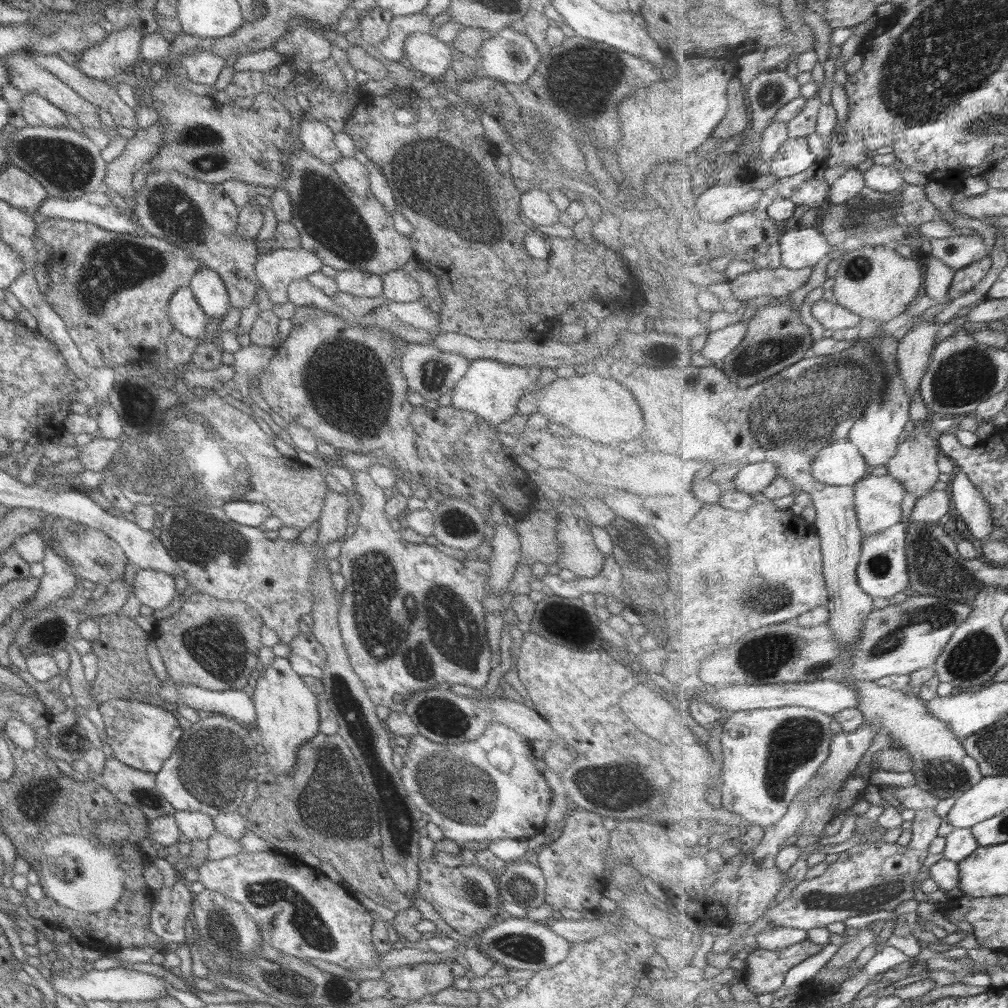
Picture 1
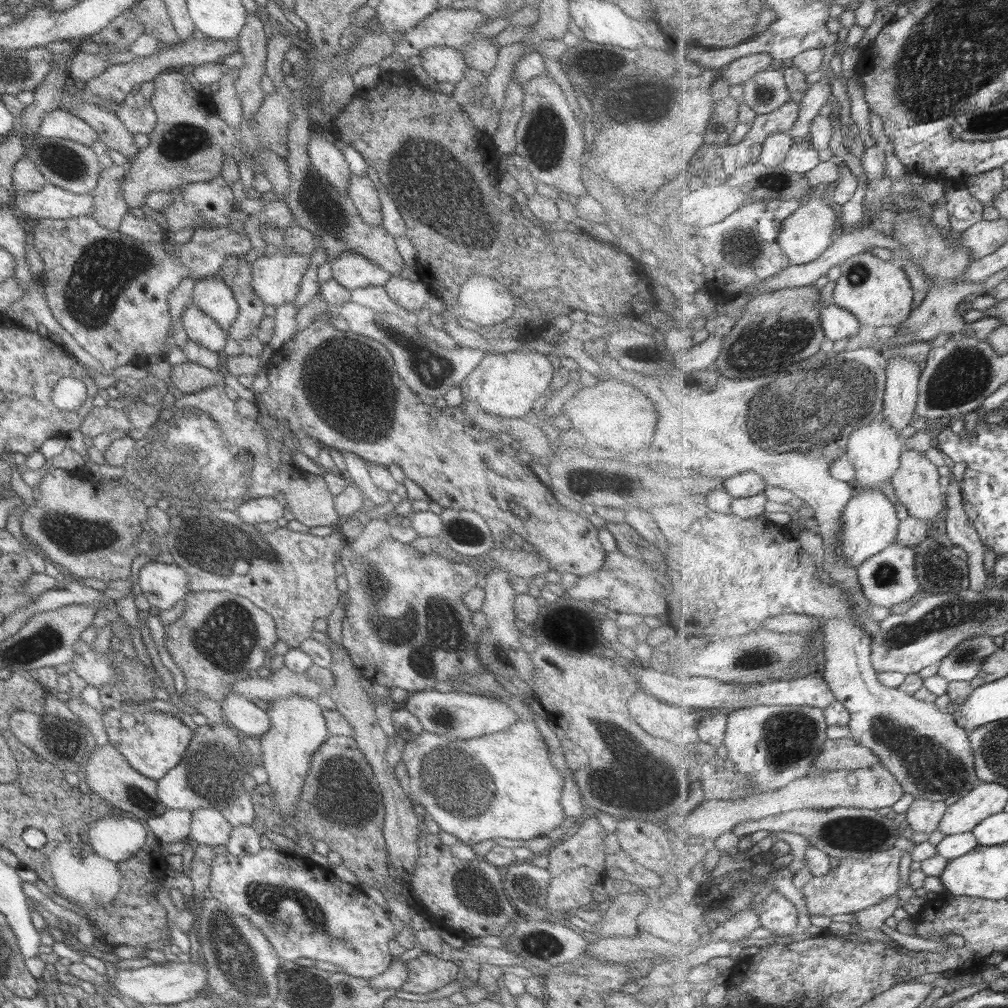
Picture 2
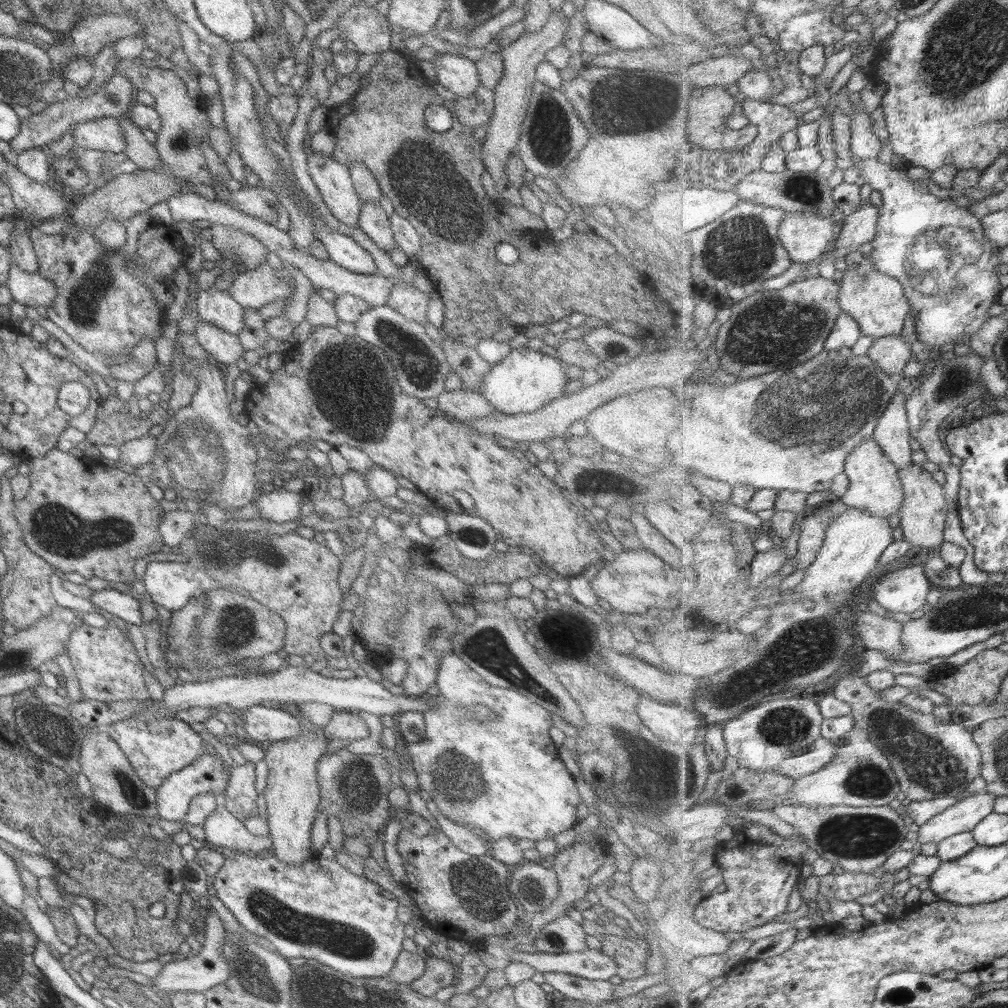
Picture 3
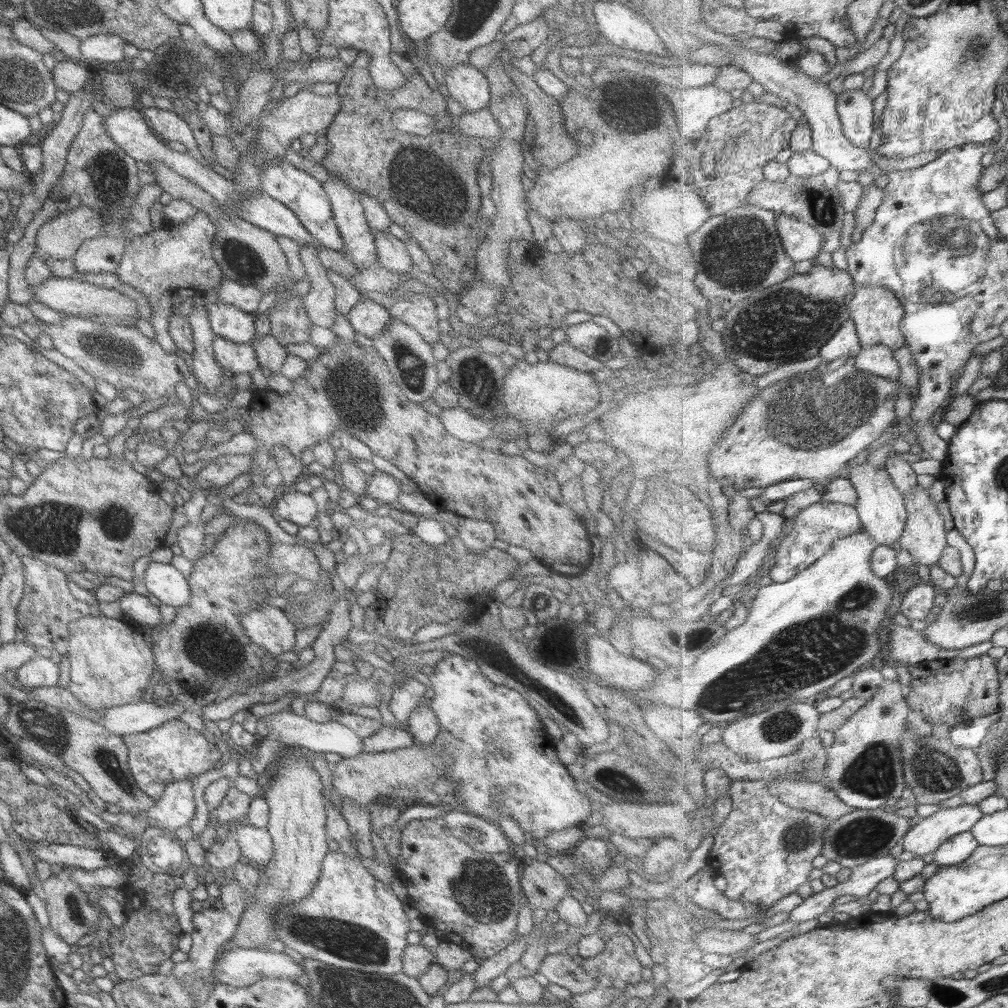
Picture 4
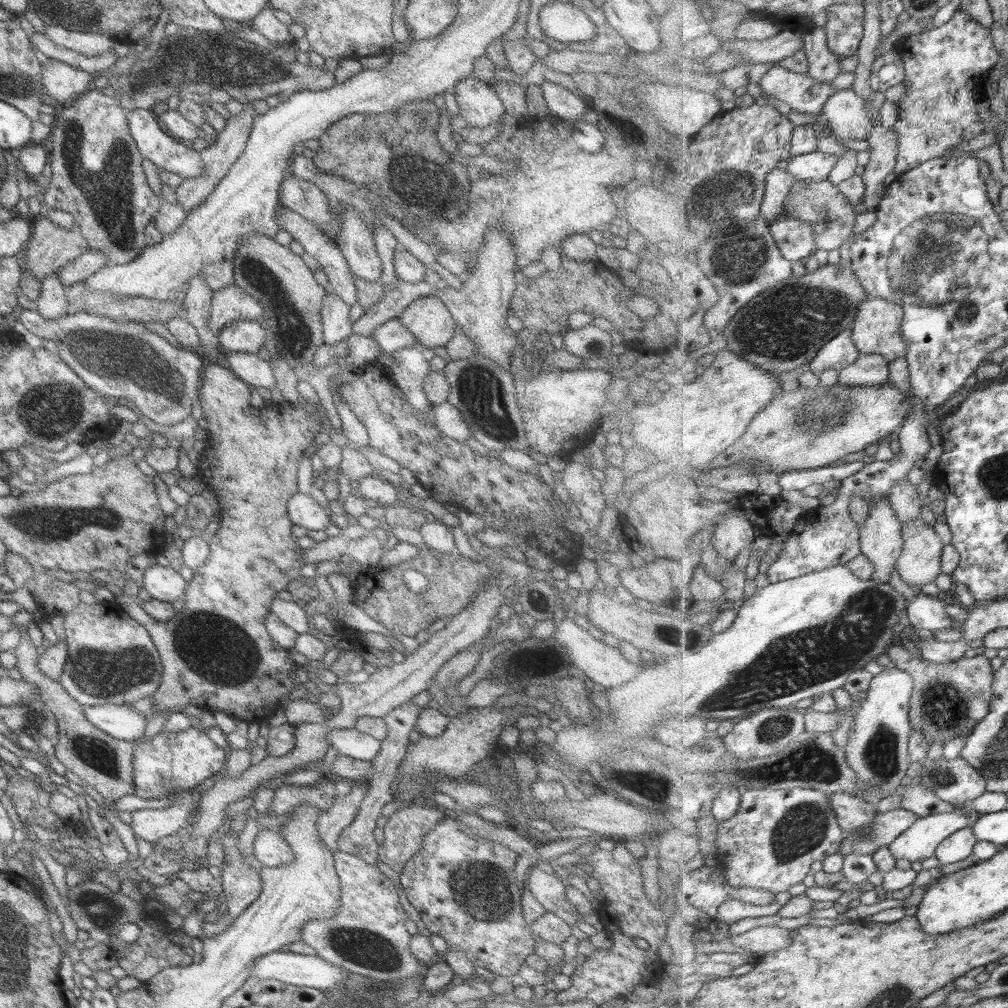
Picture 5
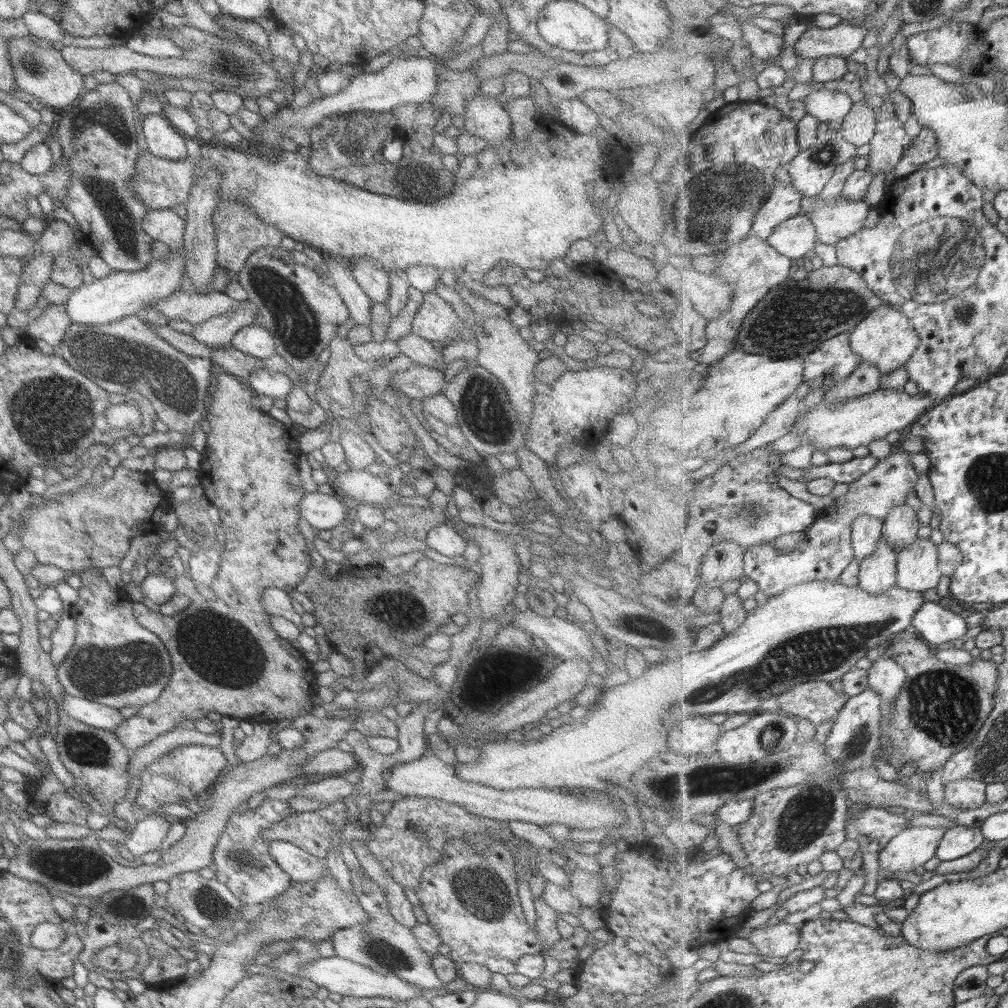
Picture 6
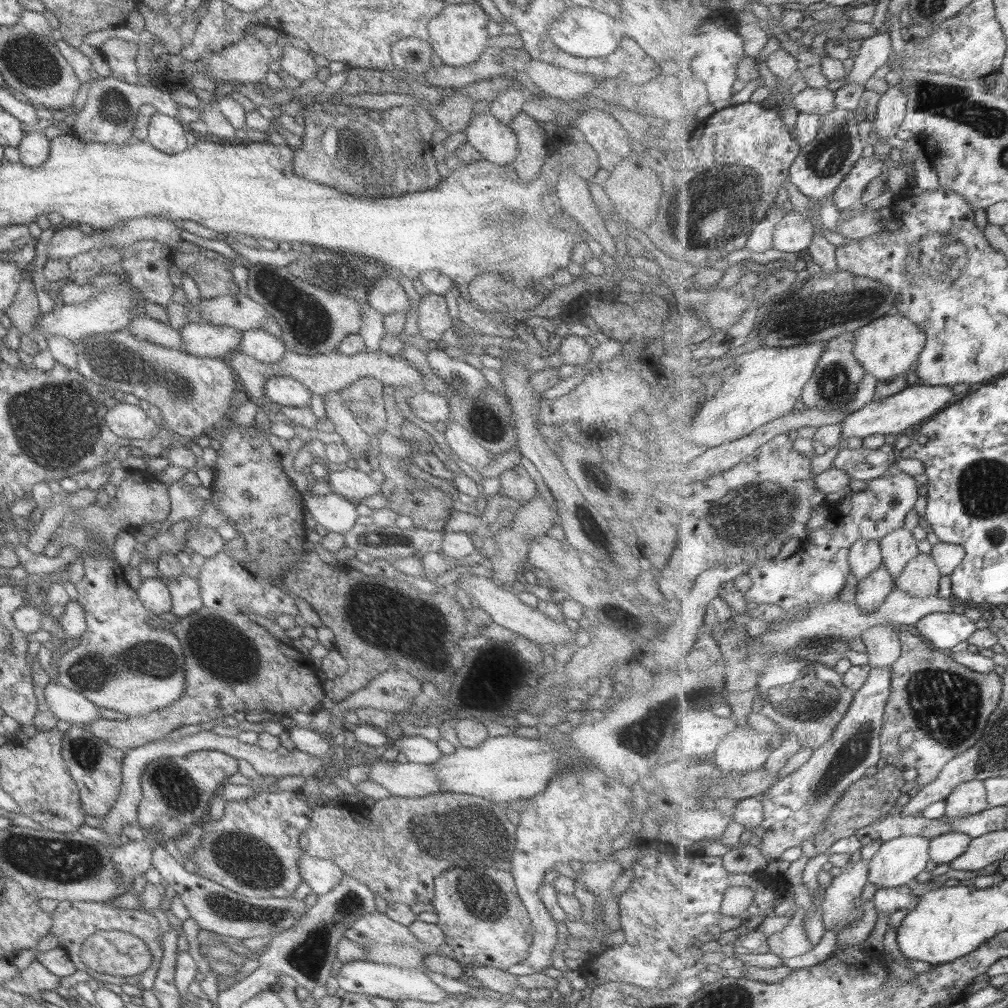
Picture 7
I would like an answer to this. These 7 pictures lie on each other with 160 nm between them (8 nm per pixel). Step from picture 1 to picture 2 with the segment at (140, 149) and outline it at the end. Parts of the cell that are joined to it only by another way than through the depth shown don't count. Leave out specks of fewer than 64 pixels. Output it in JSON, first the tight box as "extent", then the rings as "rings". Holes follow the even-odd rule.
{"extent":[91,156,132,231],"rings":[[[125,156],[127,162],[123,165],[112,165],[101,170],[91,195],[91,214],[99,226],[107,230],[117,231],[119,223],[127,213],[128,206],[120,195],[120,180],[132,158]]]}

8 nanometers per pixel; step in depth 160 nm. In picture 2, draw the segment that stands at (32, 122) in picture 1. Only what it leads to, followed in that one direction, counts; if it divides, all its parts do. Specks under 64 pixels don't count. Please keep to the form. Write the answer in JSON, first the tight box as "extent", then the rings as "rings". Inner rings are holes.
{"extent":[36,108,98,147],"rings":[[[56,108],[43,115],[36,134],[43,138],[65,138],[90,147],[94,140],[98,140],[97,133],[69,113]]]}

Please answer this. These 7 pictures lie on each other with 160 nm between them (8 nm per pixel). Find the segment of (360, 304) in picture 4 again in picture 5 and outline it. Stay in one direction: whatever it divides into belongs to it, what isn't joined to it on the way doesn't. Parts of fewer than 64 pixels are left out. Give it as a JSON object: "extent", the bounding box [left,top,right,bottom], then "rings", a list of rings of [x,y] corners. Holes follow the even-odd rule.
{"extent":[369,317,419,355],"rings":[[[395,317],[375,328],[369,336],[371,340],[375,340],[375,344],[383,353],[389,355],[409,347],[419,346],[415,337],[411,336]]]}

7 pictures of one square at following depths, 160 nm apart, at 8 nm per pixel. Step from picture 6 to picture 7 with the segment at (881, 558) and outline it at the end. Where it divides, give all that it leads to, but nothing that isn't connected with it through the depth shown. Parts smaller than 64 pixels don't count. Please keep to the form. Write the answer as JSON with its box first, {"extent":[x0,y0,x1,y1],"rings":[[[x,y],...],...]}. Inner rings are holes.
{"extent":[857,564,894,614],"rings":[[[882,564],[858,584],[857,605],[866,614],[875,612],[885,605],[885,600],[894,590],[894,578],[890,570]]]}

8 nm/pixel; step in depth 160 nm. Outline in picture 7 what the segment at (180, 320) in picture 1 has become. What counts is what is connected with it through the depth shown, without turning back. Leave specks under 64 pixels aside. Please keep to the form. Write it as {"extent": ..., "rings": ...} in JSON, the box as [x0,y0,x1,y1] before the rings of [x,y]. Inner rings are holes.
{"extent":[262,376,314,407],"rings":[[[283,376],[268,377],[262,394],[265,401],[280,407],[308,407],[314,397],[299,382]]]}

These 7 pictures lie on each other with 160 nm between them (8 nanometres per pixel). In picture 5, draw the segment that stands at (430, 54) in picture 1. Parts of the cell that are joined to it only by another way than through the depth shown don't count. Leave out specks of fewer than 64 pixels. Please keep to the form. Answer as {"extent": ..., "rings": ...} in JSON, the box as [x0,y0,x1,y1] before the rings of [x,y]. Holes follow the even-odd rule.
{"extent":[451,76,504,128],"rings":[[[468,76],[456,82],[451,90],[458,114],[467,126],[482,128],[493,122],[500,123],[504,106],[489,84]]]}

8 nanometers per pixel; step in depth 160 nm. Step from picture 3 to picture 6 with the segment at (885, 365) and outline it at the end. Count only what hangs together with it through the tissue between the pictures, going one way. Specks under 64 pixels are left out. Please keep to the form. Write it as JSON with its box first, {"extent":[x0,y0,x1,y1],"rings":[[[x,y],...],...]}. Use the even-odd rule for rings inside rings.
{"extent":[824,361,883,405],"rings":[[[863,361],[851,376],[825,392],[824,400],[827,404],[839,405],[853,398],[871,395],[881,389],[882,376],[883,372],[875,365]]]}

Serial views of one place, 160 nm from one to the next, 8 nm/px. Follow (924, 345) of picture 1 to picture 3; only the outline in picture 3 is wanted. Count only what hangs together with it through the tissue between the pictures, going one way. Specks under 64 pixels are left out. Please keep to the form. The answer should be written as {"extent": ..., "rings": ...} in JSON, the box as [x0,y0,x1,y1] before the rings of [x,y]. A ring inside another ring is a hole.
{"extent":[874,379,913,470],"rings":[[[898,379],[901,386],[891,399],[891,405],[887,407],[884,415],[879,419],[874,435],[875,442],[882,447],[883,453],[895,463],[899,470],[913,465],[911,454],[910,420],[907,412],[907,400],[909,400],[912,382]]]}

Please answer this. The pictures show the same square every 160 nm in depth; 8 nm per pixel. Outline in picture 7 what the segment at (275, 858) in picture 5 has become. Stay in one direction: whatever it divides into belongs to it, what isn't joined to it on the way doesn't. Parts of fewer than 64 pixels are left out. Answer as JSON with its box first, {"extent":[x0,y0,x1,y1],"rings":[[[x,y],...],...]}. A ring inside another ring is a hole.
{"extent":[297,853,344,897],"rings":[[[304,853],[299,855],[297,870],[301,882],[309,886],[311,893],[317,897],[333,889],[344,874],[333,862],[307,856]]]}

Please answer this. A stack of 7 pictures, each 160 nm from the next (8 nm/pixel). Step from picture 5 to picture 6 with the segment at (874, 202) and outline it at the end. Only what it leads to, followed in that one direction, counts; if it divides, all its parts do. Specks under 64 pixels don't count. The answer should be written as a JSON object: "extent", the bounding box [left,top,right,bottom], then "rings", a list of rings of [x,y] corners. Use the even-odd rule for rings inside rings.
{"extent":[869,100,910,175],"rings":[[[885,100],[878,112],[875,136],[870,142],[869,170],[874,175],[879,172],[893,174],[910,142],[903,122],[899,122],[895,114],[893,102]]]}

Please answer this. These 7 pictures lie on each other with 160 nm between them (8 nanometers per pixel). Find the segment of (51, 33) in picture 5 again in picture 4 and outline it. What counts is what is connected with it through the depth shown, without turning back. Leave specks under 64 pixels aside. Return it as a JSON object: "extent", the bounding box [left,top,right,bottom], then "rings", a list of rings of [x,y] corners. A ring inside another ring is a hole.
{"extent":[79,35,126,66],"rings":[[[91,35],[79,39],[79,54],[82,62],[98,66],[102,63],[123,61],[123,45],[126,42],[115,35]]]}

